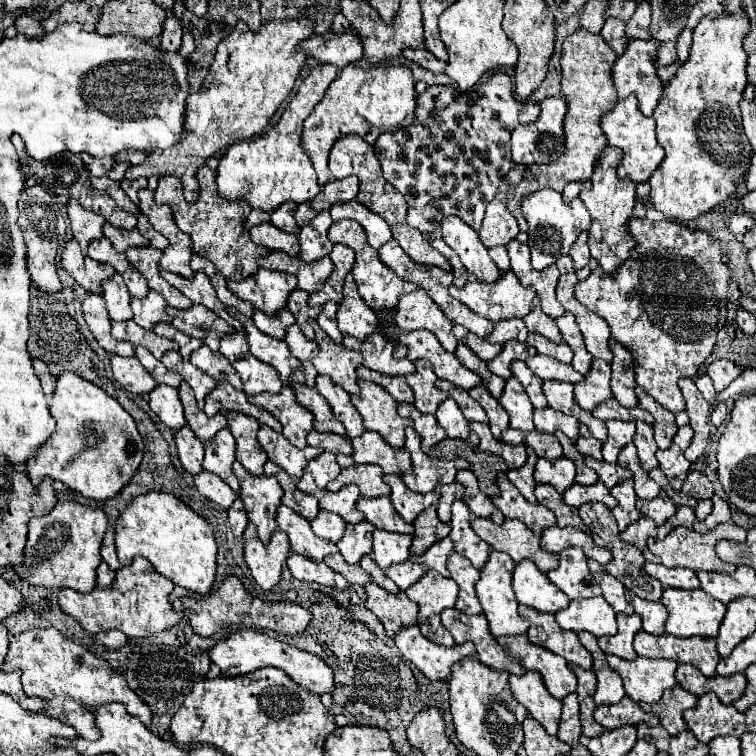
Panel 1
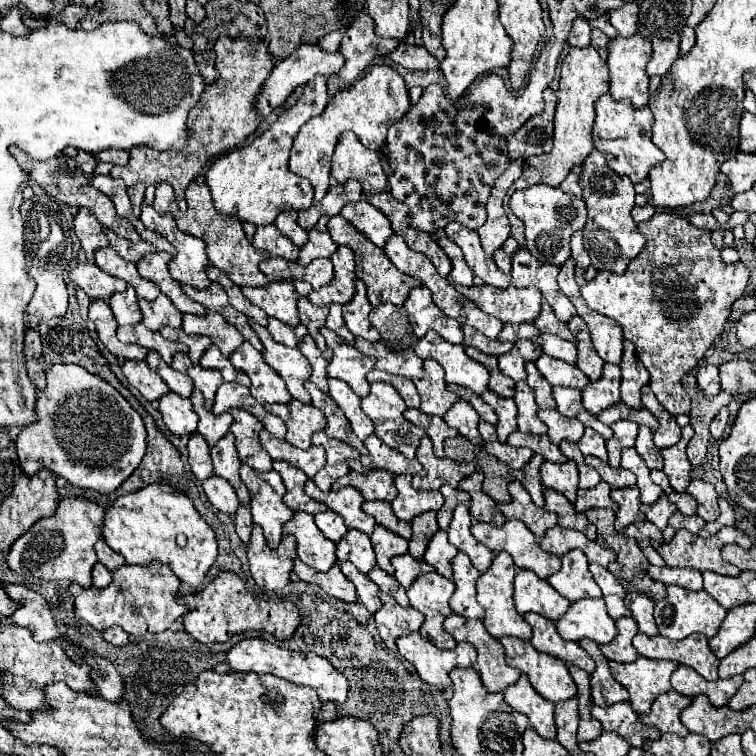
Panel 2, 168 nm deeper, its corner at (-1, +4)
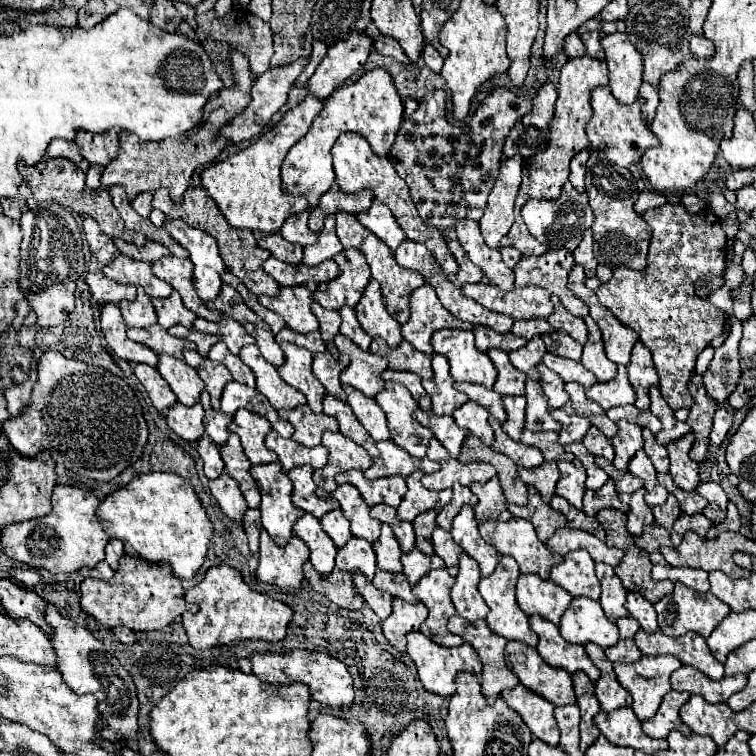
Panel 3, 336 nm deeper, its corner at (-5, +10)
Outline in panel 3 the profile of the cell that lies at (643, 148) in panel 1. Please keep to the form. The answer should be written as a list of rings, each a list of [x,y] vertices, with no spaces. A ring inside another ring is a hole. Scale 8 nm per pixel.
[[[601,86],[595,88],[591,94],[591,106],[593,106],[593,118],[587,124],[585,132],[587,138],[591,142],[591,150],[599,152],[601,160],[607,160],[611,164],[629,168],[631,164],[637,164],[643,156],[645,150],[653,148],[659,144],[657,136],[653,136],[649,124],[645,122],[643,114],[641,114],[641,106],[645,104],[643,98],[635,100],[633,104],[621,104],[613,98],[613,94],[609,92],[609,86]]]

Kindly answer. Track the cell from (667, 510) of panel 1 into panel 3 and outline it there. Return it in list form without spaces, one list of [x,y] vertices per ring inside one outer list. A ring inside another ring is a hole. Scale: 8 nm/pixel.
[[[669,494],[667,502],[661,504],[661,506],[653,506],[653,516],[655,516],[655,522],[661,524],[665,530],[671,530],[673,528],[673,522],[675,518],[681,514],[681,508],[677,504],[677,498],[673,494]]]

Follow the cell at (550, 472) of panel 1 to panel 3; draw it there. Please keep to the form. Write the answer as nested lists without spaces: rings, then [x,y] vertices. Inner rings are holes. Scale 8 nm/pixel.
[[[573,460],[573,462],[557,462],[561,478],[557,482],[557,494],[567,498],[575,508],[581,508],[581,500],[583,500],[583,492],[585,492],[585,478],[587,472],[581,464],[581,460]]]

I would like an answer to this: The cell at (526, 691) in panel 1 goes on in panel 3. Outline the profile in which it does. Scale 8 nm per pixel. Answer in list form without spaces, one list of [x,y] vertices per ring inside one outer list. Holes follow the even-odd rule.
[[[523,684],[517,688],[511,688],[509,692],[501,692],[505,702],[523,716],[525,724],[531,728],[533,738],[539,738],[547,744],[557,744],[559,742],[559,728],[553,716],[555,706],[549,704],[549,700],[529,692]]]

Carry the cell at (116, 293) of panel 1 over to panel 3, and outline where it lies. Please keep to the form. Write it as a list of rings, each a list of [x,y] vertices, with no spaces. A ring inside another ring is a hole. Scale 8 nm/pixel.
[[[137,288],[137,298],[133,302],[121,300],[119,304],[123,320],[127,326],[135,326],[135,328],[147,328],[151,324],[157,322],[153,304],[149,300],[149,296],[145,292],[141,292],[141,288]]]

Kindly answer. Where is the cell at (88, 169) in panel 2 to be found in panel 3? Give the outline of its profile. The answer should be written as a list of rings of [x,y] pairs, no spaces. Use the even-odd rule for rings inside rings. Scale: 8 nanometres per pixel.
[[[53,140],[53,142],[49,144],[49,148],[47,148],[47,156],[49,156],[49,158],[57,158],[57,156],[69,158],[69,160],[73,160],[77,166],[81,166],[83,170],[89,168],[89,166],[85,164],[85,160],[81,160],[81,156],[79,156],[79,152],[77,152],[77,144],[67,142],[67,140]]]

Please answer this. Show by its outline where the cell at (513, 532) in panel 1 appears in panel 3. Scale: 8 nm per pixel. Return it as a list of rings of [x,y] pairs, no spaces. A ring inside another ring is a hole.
[[[511,518],[509,522],[481,522],[479,534],[501,554],[513,556],[521,574],[539,574],[547,580],[551,568],[563,560],[561,556],[549,552],[549,548],[537,538],[529,520]]]

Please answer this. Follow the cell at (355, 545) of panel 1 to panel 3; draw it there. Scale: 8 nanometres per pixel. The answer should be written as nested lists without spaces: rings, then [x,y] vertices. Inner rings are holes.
[[[353,536],[343,548],[337,550],[335,566],[341,570],[361,570],[367,580],[373,580],[377,570],[377,560],[373,556],[373,544]]]

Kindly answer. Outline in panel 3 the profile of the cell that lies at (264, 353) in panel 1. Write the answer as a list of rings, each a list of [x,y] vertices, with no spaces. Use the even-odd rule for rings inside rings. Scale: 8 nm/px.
[[[279,342],[281,350],[285,354],[285,364],[281,364],[279,376],[293,388],[305,394],[309,408],[315,414],[321,414],[321,400],[325,396],[325,388],[319,384],[319,380],[311,372],[311,360],[313,354],[307,348],[301,348],[291,342]]]

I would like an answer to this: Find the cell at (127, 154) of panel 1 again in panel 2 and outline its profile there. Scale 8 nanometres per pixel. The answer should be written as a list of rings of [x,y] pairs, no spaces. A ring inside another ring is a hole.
[[[103,150],[103,152],[97,152],[95,154],[95,158],[99,160],[99,162],[111,162],[111,164],[119,164],[119,166],[125,166],[125,162],[129,160],[129,156],[127,156],[129,152],[125,152],[125,150]]]

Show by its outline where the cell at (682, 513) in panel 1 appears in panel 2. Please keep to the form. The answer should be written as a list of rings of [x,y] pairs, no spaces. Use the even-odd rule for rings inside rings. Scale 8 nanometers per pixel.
[[[677,511],[674,515],[670,517],[668,520],[668,526],[676,528],[685,528],[685,530],[689,530],[689,532],[693,532],[695,536],[701,532],[701,528],[705,526],[705,520],[701,518],[701,516],[693,516],[693,518],[685,518],[685,516],[681,516],[681,513]],[[674,522],[677,522],[674,526]]]

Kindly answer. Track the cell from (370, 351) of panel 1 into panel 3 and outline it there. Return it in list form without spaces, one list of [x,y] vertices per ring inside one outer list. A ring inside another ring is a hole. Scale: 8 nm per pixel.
[[[403,340],[399,346],[389,348],[387,354],[389,360],[389,368],[391,370],[405,370],[405,372],[413,372],[419,378],[431,378],[433,370],[431,370],[431,356],[425,352],[415,350],[407,340]]]

